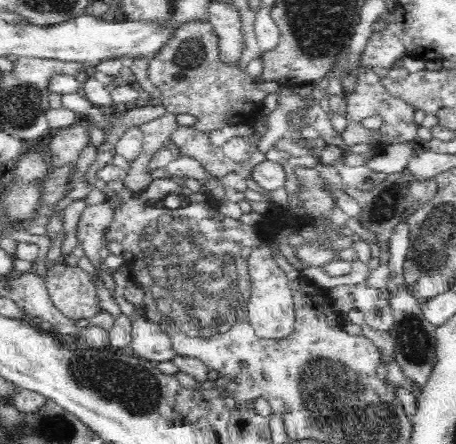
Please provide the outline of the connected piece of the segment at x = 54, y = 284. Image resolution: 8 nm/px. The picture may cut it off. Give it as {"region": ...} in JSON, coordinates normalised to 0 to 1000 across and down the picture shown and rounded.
{"region":[[[107,592],[99,642],[116,685],[160,721],[197,721],[224,700],[208,635],[173,599]]]}

